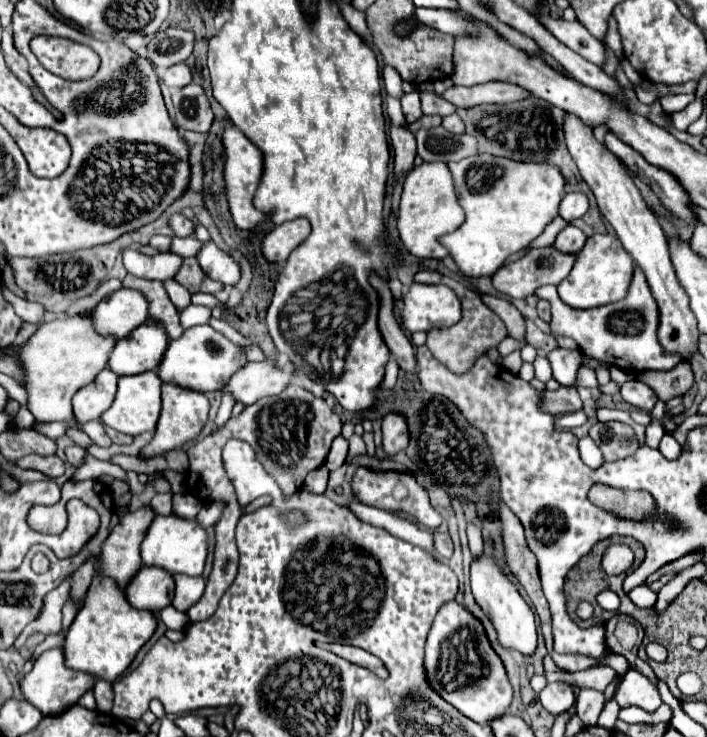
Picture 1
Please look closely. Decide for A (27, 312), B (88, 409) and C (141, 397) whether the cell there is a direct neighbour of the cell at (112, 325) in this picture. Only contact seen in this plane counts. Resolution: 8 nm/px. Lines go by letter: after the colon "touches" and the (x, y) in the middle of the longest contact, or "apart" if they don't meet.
A: apart
B: apart
C: apart

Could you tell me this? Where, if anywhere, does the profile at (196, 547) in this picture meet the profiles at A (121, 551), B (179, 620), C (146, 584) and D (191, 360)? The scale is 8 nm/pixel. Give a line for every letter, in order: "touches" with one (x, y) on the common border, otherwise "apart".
A: touches (143, 539)
B: apart
C: touches (159, 567)
D: apart

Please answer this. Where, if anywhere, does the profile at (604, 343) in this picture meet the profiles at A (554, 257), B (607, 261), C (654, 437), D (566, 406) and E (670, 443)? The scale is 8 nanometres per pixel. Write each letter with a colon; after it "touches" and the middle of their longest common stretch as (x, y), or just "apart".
A: touches (545, 285)
B: touches (599, 305)
C: apart
D: apart
E: apart

